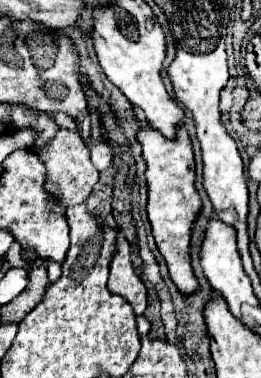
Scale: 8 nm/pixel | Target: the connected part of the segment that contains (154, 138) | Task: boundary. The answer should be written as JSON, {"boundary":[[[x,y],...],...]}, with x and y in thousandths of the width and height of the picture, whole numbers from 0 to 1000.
{"boundary":[[[540,339],[525,354],[548,386],[548,418],[563,429],[563,492],[571,492],[571,534],[563,566],[586,603],[586,624],[609,667],[625,672],[655,741],[670,746],[693,778],[747,778],[762,767],[762,746],[732,709],[732,614],[739,587],[770,561],[770,519],[747,503],[747,423],[732,370],[709,339],[686,339],[670,370],[640,370],[602,354],[602,344]]]}

